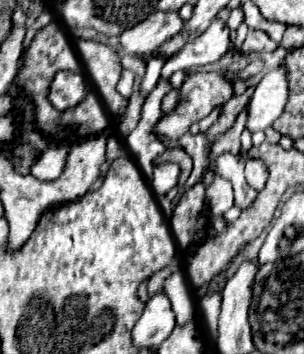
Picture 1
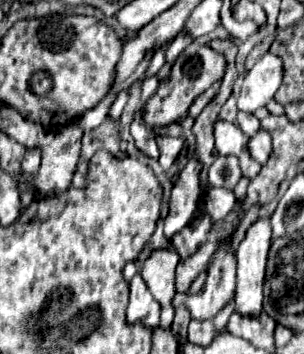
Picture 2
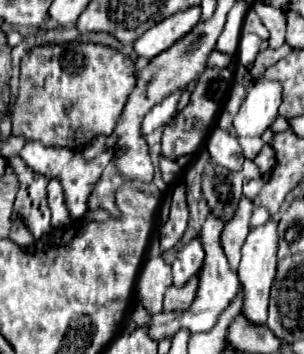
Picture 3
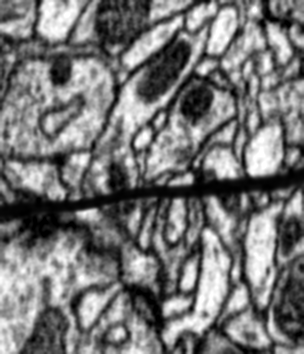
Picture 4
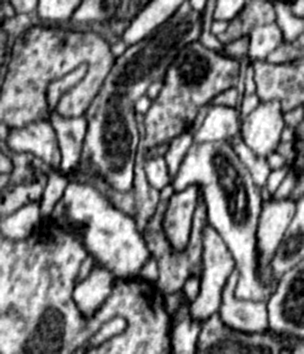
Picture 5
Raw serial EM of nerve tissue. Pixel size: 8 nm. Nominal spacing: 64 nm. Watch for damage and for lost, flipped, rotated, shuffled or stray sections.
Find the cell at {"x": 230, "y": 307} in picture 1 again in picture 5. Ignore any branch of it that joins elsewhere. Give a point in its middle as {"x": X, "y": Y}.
{"x": 276, "y": 215}

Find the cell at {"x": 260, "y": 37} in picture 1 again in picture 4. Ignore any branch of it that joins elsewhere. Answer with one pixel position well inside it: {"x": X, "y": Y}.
{"x": 252, "y": 37}

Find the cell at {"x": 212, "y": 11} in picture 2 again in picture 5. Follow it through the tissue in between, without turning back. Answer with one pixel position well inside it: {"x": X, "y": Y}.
{"x": 232, "y": 1}

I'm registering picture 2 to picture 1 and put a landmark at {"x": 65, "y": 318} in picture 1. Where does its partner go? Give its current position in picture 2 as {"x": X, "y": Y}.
{"x": 55, "y": 310}

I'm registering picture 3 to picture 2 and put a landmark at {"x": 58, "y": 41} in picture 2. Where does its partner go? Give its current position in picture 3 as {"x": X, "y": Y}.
{"x": 77, "y": 68}

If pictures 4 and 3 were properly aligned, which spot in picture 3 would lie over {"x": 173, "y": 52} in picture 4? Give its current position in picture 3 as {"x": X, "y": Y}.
{"x": 189, "y": 37}

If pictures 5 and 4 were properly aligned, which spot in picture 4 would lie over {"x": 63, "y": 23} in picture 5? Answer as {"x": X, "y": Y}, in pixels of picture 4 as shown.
{"x": 58, "y": 49}

